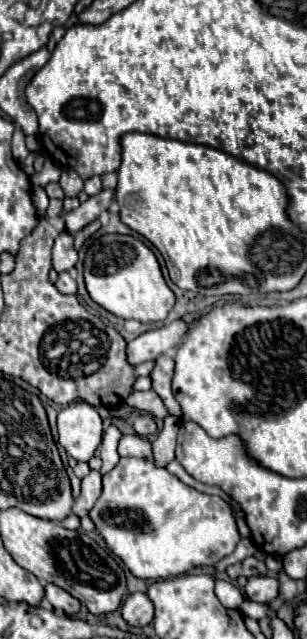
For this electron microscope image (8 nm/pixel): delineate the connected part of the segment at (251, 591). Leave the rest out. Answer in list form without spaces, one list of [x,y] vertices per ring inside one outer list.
[[[256,576],[256,578],[248,578],[246,584],[246,596],[252,602],[260,602],[260,604],[268,604],[278,596],[278,580],[272,576]]]

